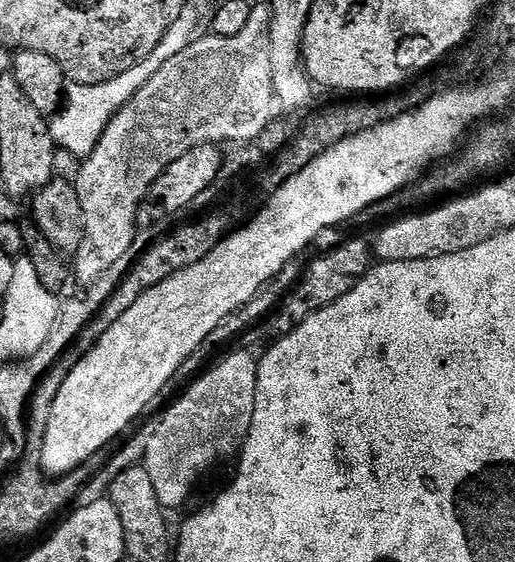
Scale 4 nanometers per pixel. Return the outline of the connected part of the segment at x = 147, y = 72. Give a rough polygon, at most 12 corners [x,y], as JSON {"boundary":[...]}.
{"boundary":[[173,25],[147,60],[99,85],[70,83],[50,119],[58,147],[84,158],[107,124],[197,36]]}

